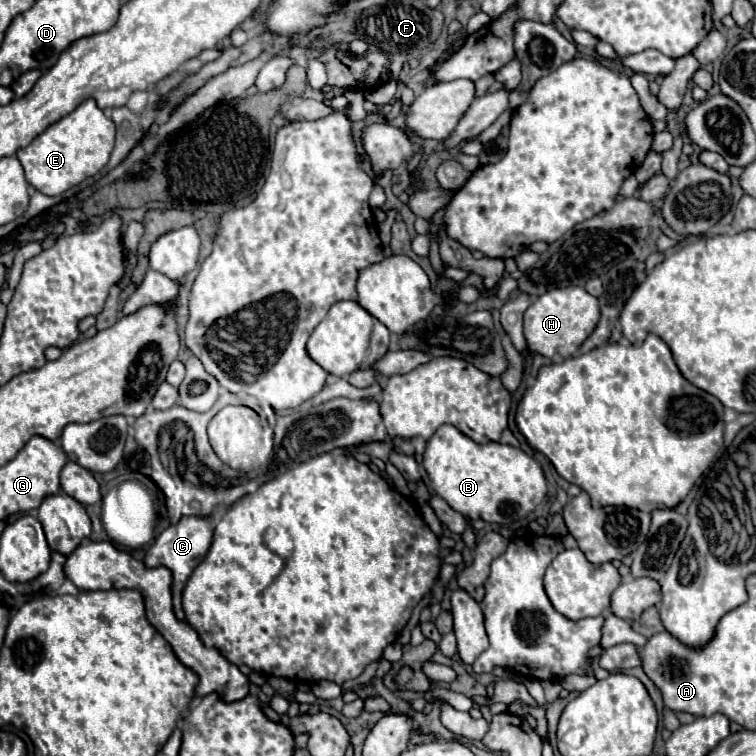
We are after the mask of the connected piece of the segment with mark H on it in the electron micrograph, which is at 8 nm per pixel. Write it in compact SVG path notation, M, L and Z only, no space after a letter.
M580 286L556 288L536 298L526 310L524 336L528 340L530 352L538 352L548 358L560 352L564 358L570 358L576 354L582 342L592 334L598 320L600 320L600 308L598 308L598 300L592 294L588 294Z

